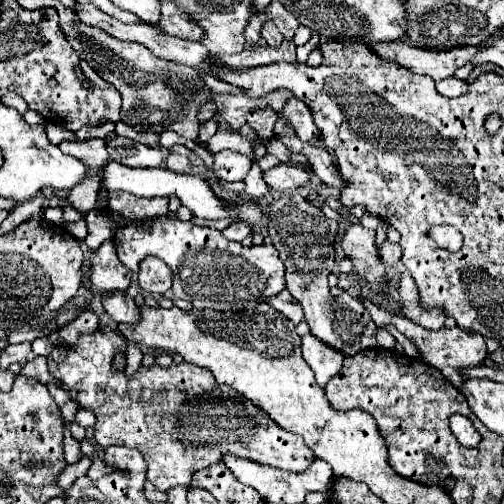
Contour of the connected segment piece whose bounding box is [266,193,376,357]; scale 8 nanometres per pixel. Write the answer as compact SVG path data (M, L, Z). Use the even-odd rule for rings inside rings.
M300 193L280 195L268 207L266 215L266 231L270 235L272 245L278 249L280 259L286 265L286 289L302 303L310 333L326 345L338 349L346 357L352 357L362 349L376 347L376 323L370 319L360 299L348 295L348 305L344 305L340 299L334 299L328 289L326 277L334 269L332 245L338 233L338 223L334 219L328 219Z

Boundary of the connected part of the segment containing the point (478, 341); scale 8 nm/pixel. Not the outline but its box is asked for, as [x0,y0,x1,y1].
[396,317,488,387]

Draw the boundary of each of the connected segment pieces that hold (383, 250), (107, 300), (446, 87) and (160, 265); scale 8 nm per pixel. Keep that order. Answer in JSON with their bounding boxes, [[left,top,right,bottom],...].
[[380,241,402,265],[102,291,140,323],[436,77,468,97],[140,257,172,293]]

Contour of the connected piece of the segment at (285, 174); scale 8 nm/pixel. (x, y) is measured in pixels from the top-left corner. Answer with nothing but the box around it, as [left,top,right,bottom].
[262,163,310,193]

